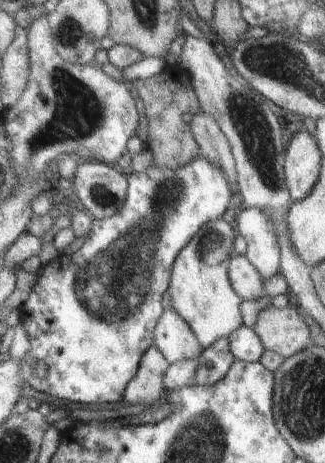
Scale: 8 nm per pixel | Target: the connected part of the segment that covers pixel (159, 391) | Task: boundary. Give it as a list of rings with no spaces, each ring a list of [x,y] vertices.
[[[149,347],[137,367],[135,377],[125,389],[125,403],[131,406],[147,405],[147,408],[160,403],[166,393],[163,379],[168,367],[169,363],[159,349]]]

